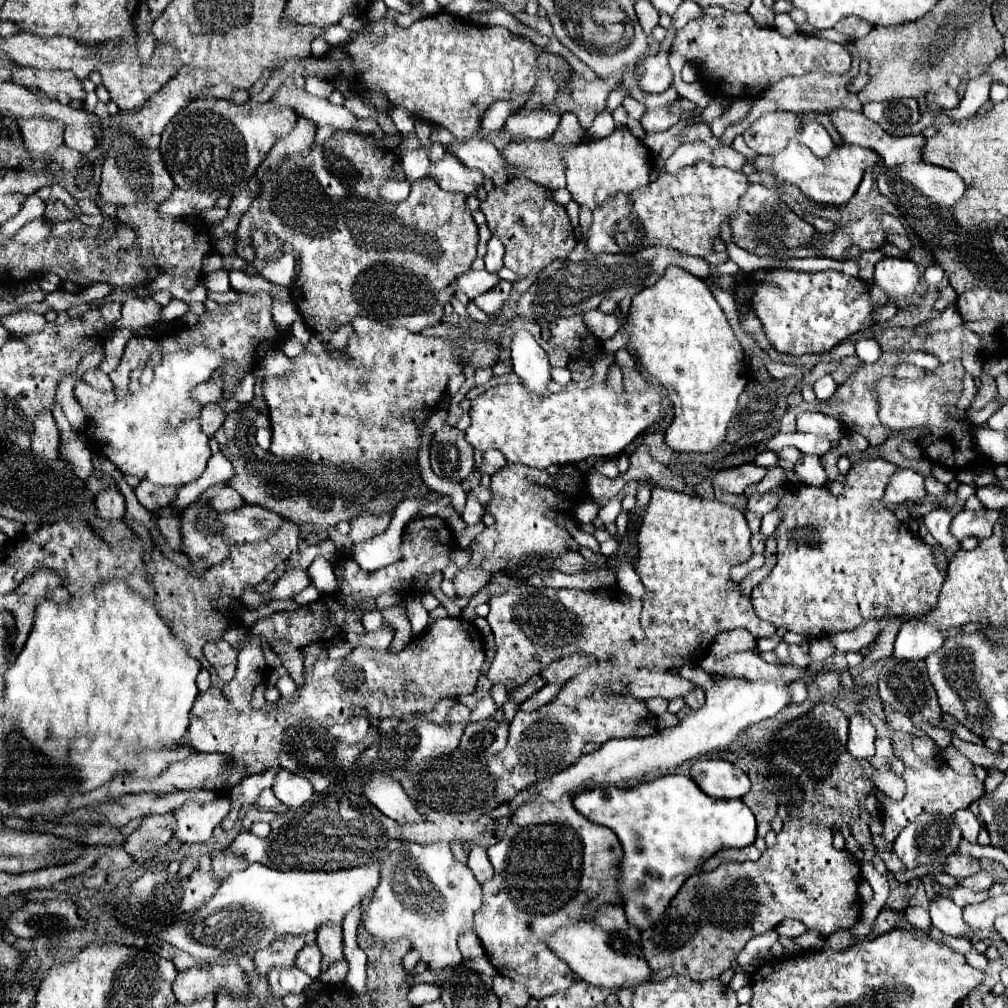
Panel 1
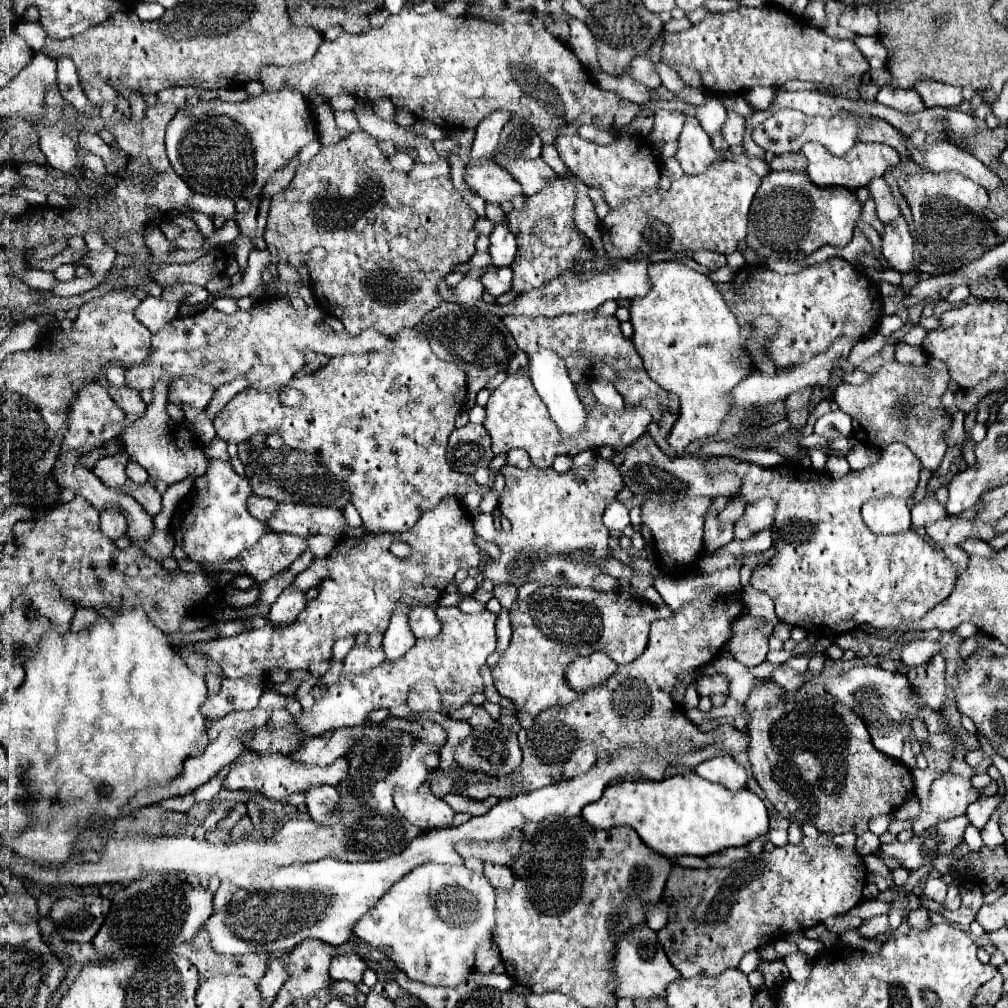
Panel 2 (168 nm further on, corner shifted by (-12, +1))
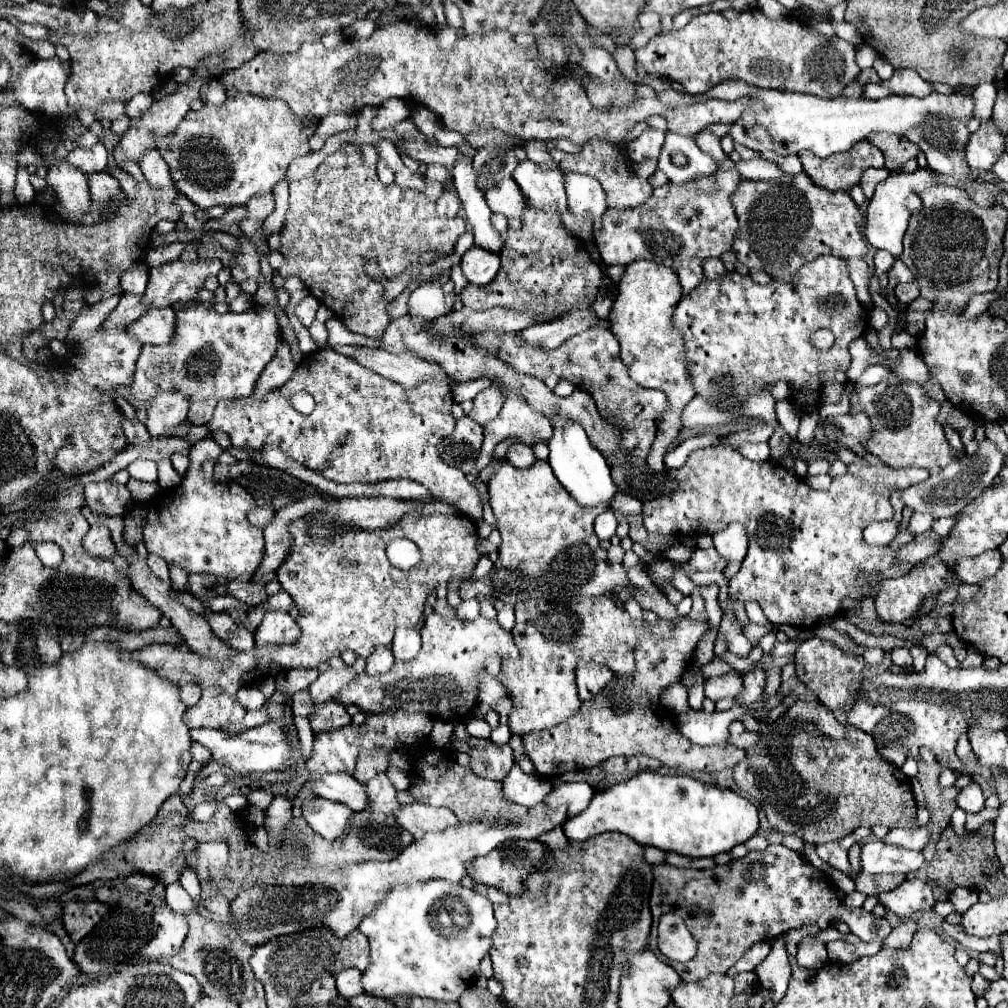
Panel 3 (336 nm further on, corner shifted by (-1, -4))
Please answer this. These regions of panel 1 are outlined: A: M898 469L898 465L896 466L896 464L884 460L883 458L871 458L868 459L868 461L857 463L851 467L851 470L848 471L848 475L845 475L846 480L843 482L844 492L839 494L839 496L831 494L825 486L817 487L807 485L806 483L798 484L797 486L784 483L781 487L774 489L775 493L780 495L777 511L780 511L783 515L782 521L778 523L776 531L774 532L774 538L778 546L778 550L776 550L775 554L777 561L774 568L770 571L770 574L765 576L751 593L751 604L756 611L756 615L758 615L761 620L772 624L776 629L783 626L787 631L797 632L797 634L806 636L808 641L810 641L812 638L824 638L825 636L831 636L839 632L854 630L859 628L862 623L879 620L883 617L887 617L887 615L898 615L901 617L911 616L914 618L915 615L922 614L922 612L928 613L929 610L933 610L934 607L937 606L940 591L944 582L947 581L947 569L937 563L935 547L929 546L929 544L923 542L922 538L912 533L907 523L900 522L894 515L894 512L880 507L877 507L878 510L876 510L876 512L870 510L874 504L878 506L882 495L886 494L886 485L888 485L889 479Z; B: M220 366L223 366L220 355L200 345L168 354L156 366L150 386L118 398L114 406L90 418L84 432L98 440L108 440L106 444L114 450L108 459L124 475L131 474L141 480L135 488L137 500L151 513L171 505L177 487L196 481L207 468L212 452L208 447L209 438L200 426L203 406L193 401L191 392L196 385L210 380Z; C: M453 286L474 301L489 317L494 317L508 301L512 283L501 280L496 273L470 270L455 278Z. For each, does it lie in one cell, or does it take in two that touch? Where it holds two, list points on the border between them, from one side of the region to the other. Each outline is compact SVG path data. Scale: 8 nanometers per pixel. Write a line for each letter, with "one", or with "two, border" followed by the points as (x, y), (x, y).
A: one
B: two, border (141, 480), (145, 479), (159, 485), (176, 487)
C: two, border (500, 280), (489, 289), (479, 293), (472, 300)

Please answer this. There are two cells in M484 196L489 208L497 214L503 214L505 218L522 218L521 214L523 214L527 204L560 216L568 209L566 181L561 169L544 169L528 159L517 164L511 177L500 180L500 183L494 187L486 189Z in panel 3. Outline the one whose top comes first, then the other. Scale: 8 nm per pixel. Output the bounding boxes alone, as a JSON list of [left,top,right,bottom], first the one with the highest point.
[[511,159,567,216],[484,176,527,218]]

